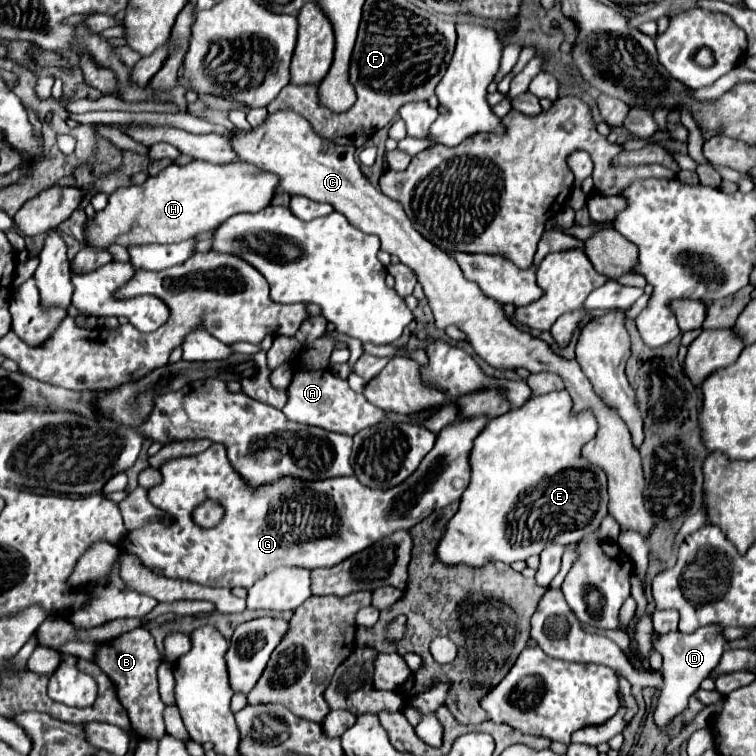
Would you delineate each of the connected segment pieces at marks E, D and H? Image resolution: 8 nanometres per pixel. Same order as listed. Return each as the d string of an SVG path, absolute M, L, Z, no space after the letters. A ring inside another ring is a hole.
M562 389L530 397L516 411L508 411L488 421L484 431L476 437L470 455L472 481L462 495L458 513L450 519L446 533L438 543L436 555L440 561L446 565L466 563L470 567L480 567L486 561L524 561L530 555L542 553L548 545L578 543L584 535L590 535L600 527L608 513L606 473L582 457L582 447L594 439L598 423L592 411L584 409L574 413L572 407L572 397Z
M718 625L700 627L694 633L668 633L662 637L652 637L654 649L664 657L664 693L660 693L656 711L654 711L654 723L660 731L664 731L672 719L688 709L688 699L692 693L700 689L700 683L710 677L710 673L716 669L716 663L720 661L724 653L724 637L720 633Z
M192 161L184 167L180 165L168 165L164 171L160 171L156 177L148 177L146 183L118 189L108 197L108 205L104 211L96 213L94 221L86 223L86 243L94 247L108 247L112 243L118 245L148 245L148 243L180 243L186 241L198 233L212 231L224 219L236 215L236 213L254 213L262 211L270 205L274 193L278 189L278 179L272 173L260 171L260 167L246 163L246 161L232 161L224 165L214 165L208 161Z

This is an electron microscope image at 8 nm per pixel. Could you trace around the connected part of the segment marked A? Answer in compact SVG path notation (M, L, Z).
M328 369L320 371L296 371L290 387L288 387L288 407L282 409L282 413L296 423L320 427L326 431L336 431L354 437L364 427L372 427L376 423L386 421L386 413L372 403L366 401L366 397L354 393L348 385L348 381L338 379Z

